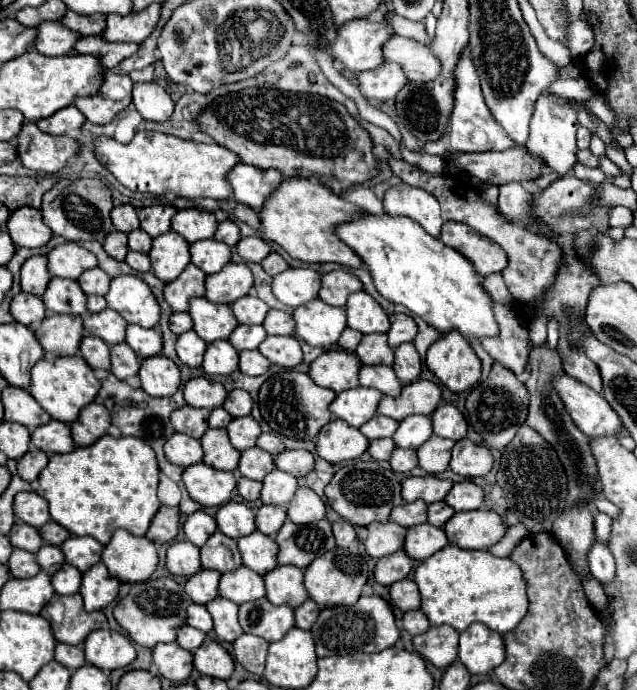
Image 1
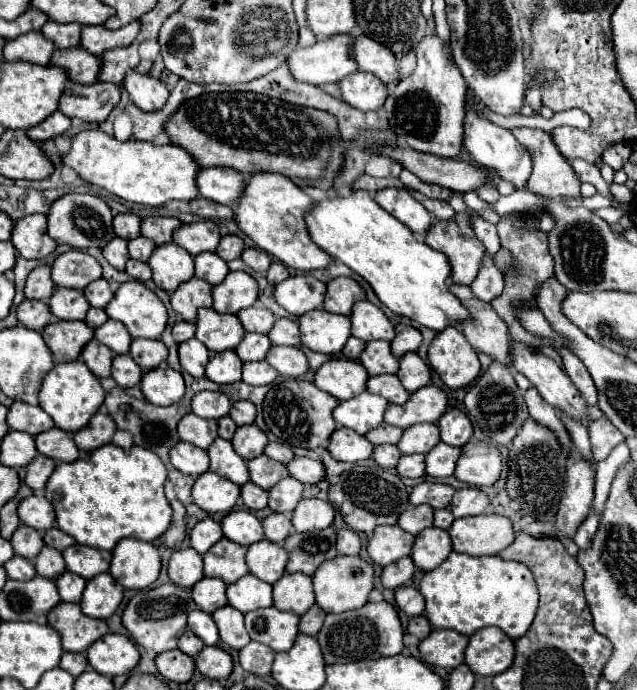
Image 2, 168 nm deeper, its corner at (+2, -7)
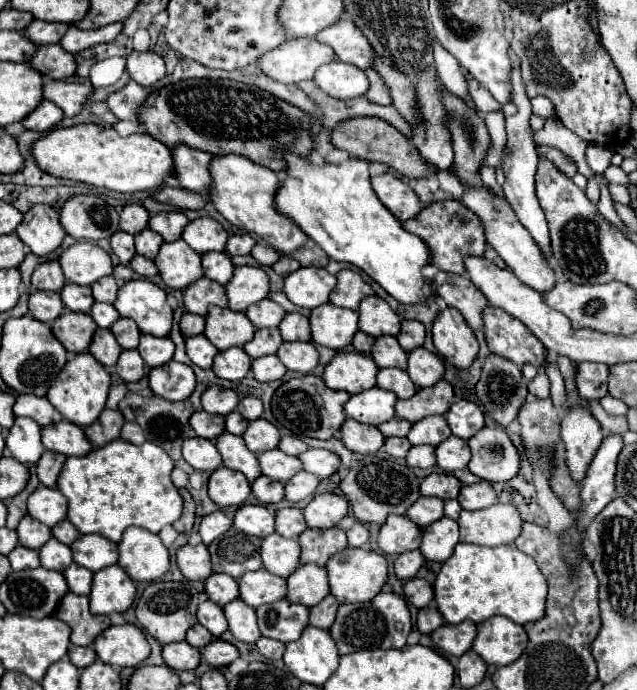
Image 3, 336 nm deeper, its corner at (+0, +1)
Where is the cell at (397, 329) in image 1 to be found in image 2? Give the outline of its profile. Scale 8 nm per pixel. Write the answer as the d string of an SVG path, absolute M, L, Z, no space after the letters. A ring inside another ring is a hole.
M397 324L395 326L395 340L391 342L391 350L397 358L401 358L407 352L417 352L421 346L421 332L413 326L405 326L405 324Z

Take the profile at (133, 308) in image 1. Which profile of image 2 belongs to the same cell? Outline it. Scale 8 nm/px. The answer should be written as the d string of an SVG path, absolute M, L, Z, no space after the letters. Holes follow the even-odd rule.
M139 280L121 284L105 312L109 318L123 322L133 338L157 340L167 326L167 310L163 302Z

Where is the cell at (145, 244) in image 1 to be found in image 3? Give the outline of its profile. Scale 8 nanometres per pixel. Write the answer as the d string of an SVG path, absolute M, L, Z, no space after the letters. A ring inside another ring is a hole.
M145 228L143 232L139 232L139 236L135 236L137 254L141 254L145 258L151 258L151 260L157 256L161 244L163 244L163 238L157 232L149 230L149 228Z

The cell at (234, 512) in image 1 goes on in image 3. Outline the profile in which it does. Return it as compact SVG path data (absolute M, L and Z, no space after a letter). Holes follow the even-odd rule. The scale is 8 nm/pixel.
M243 504L235 510L233 526L243 534L265 538L275 530L275 514L259 504Z

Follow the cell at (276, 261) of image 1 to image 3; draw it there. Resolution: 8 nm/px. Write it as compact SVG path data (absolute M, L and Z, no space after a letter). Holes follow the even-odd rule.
M281 256L273 266L271 266L279 276L289 276L291 272L295 272L299 268L299 262L289 258L289 256Z

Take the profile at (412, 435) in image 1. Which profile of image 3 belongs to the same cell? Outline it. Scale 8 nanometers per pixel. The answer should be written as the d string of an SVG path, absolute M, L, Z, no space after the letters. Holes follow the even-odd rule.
M427 416L411 426L407 440L413 446L425 444L436 447L449 436L451 436L451 430L447 426L445 416Z

